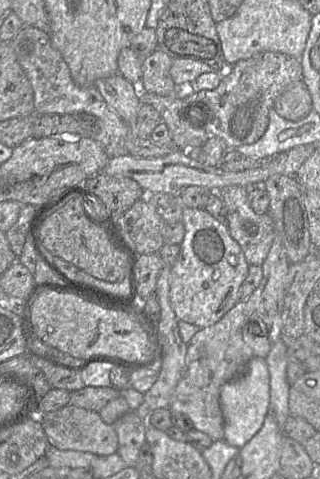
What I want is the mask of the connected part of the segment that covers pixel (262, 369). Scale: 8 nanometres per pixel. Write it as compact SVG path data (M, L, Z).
M252 358L245 371L220 389L220 407L224 416L224 438L229 445L243 447L263 425L270 407L270 374L265 358Z

